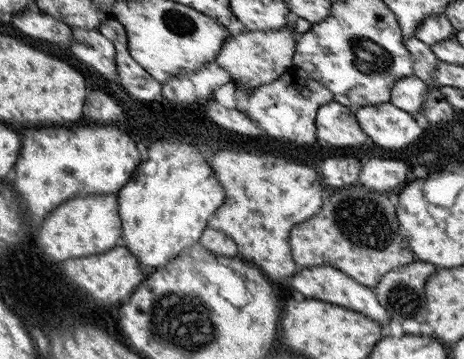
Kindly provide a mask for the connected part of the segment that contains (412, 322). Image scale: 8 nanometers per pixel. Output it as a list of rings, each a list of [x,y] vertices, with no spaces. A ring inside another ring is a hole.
[[[412,262],[406,266],[392,268],[386,272],[375,286],[375,297],[384,307],[390,319],[398,324],[398,328],[386,328],[382,330],[382,336],[402,336],[402,335],[420,335],[426,332],[425,314],[426,307],[424,302],[424,283],[427,276],[434,274],[437,268],[433,264],[425,262]]]

